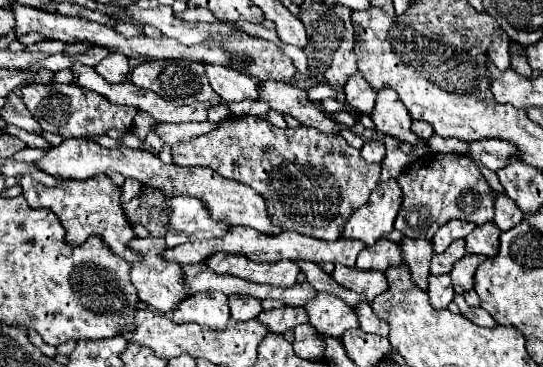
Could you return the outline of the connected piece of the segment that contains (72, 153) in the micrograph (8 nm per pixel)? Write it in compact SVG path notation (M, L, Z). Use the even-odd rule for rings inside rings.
M68 138L64 140L60 146L52 148L46 152L46 156L36 164L40 170L58 176L58 178L90 178L92 174L108 174L108 172L120 172L126 178L136 178L142 184L154 186L158 190L164 190L168 198L172 196L194 196L198 200L202 200L212 218L216 220L224 220L232 226L250 226L262 234L280 234L282 228L276 226L270 216L268 216L268 208L266 202L260 194L256 194L256 190L252 190L250 186L238 182L238 180L230 180L224 178L220 174L216 174L212 168L204 168L204 166L192 166L192 168L178 168L174 164L162 164L162 160L158 156L152 156L146 150L136 150L136 148L102 148L86 138Z

